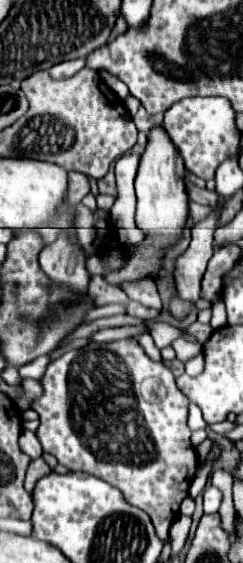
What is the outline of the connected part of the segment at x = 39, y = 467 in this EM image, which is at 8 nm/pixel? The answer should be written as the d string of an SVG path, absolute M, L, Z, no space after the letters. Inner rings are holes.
M43 458L33 460L33 462L29 464L29 470L27 470L27 478L25 478L25 490L27 490L27 492L33 492L35 482L37 482L39 478L47 476L49 472L51 472L51 468L45 464L45 460L43 460Z

